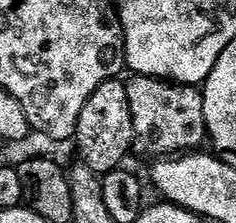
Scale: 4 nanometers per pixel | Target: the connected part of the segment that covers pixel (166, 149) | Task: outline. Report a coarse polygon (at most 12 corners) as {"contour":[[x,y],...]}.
{"contour":[[126,82],[135,155],[197,151],[207,141],[199,87]]}

